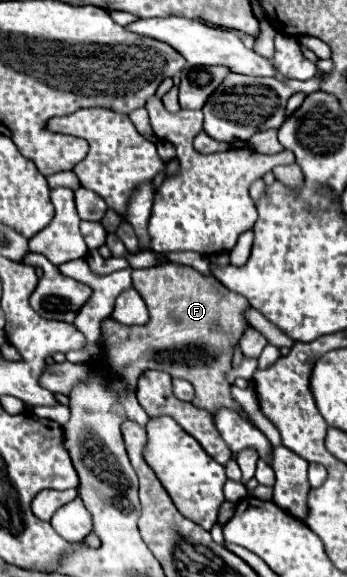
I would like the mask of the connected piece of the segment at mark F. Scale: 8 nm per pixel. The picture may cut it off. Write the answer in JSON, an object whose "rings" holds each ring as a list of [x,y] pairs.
{"rings":[[[176,263],[134,269],[132,285],[148,305],[150,323],[142,327],[124,327],[114,319],[106,319],[102,323],[104,357],[108,357],[104,367],[124,377],[130,385],[134,385],[146,369],[162,369],[172,377],[186,379],[194,385],[196,395],[192,403],[196,407],[210,413],[218,407],[238,409],[230,397],[226,371],[232,365],[234,347],[248,327],[242,317],[248,301],[238,293],[228,291],[212,275],[202,275],[192,267]]]}

